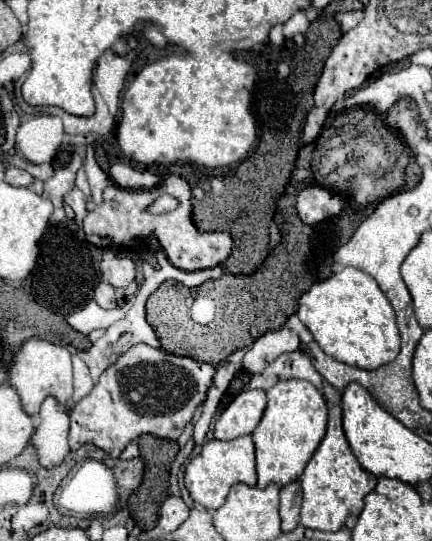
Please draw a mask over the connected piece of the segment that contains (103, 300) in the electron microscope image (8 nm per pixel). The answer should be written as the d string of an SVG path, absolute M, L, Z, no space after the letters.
M100 283L94 289L94 301L102 307L102 309L114 309L116 307L116 295L114 295L114 287L108 283Z

